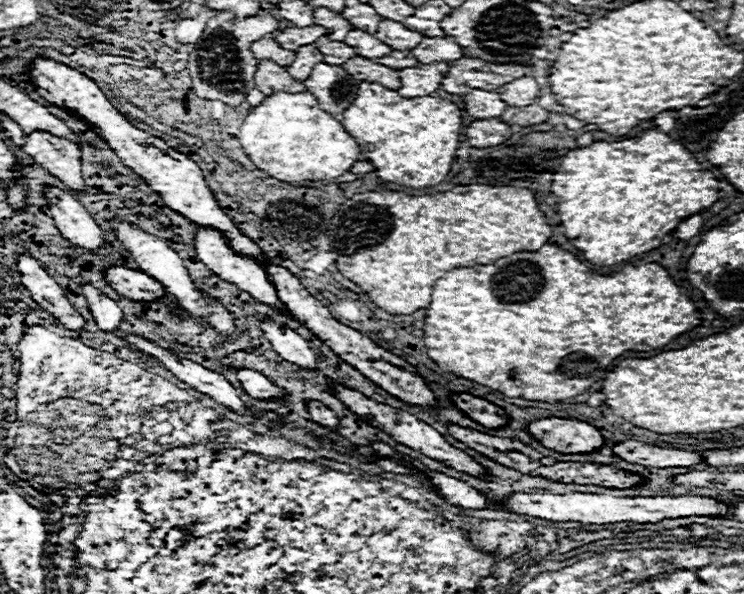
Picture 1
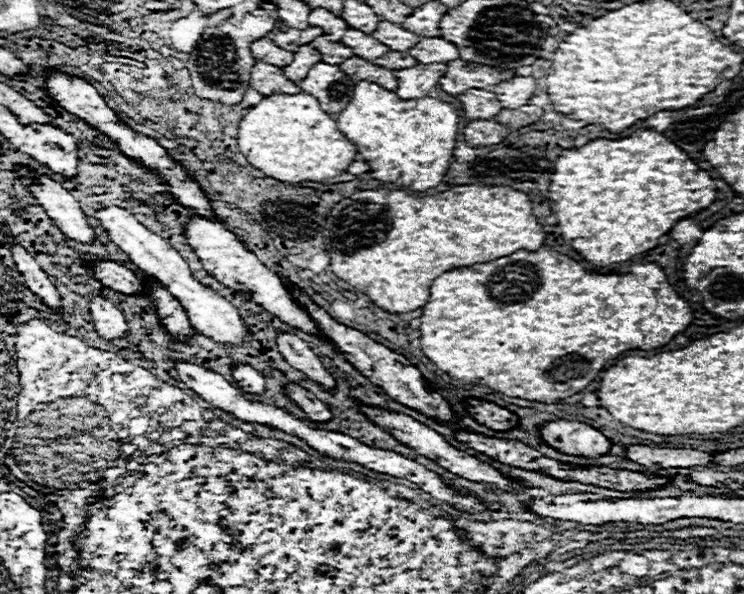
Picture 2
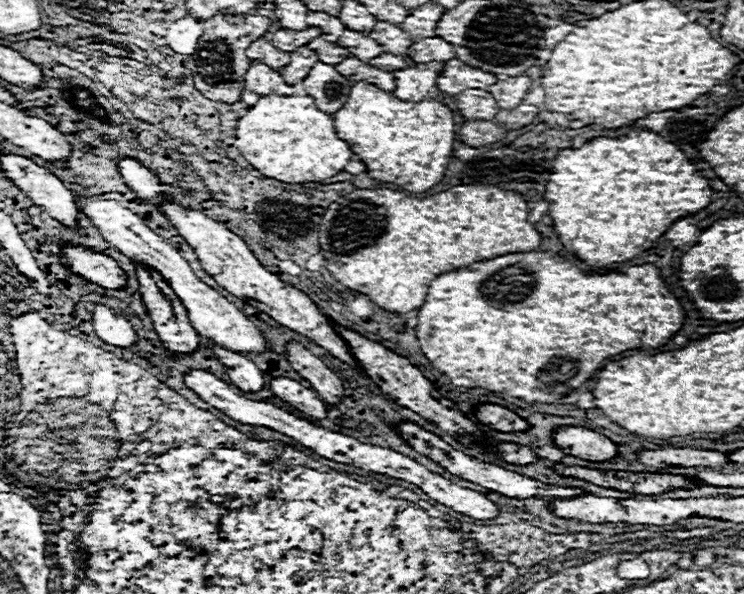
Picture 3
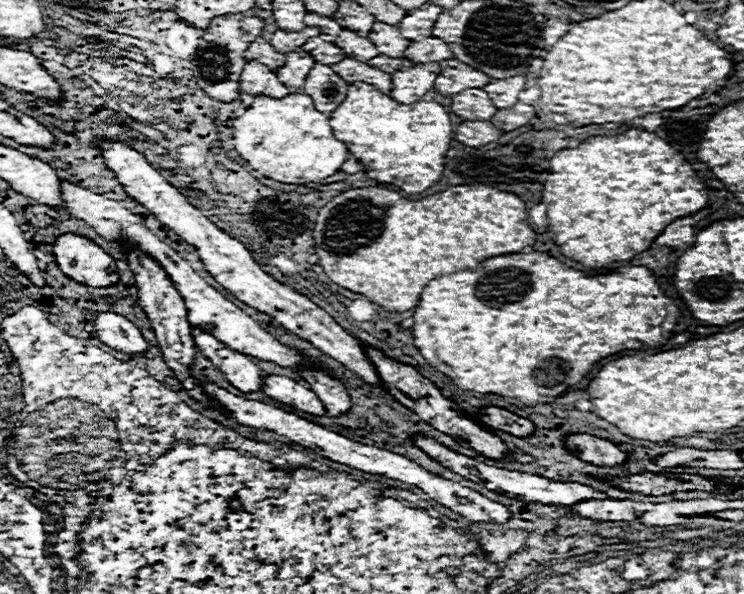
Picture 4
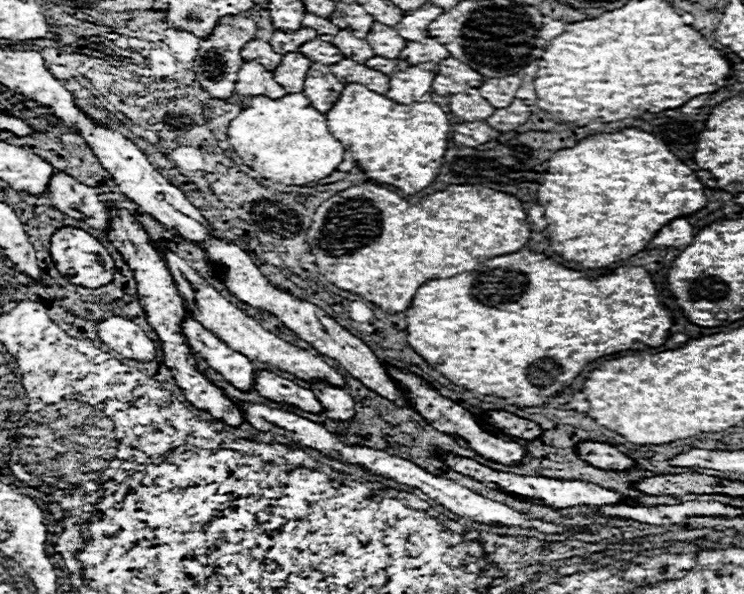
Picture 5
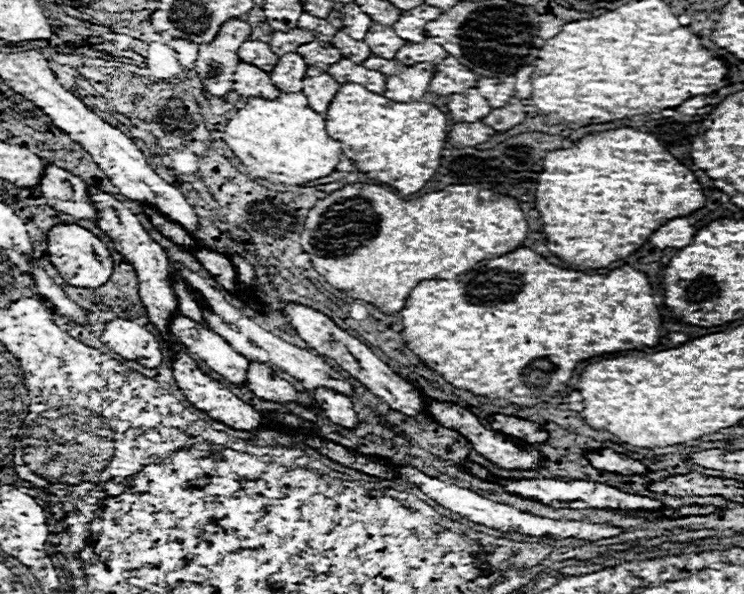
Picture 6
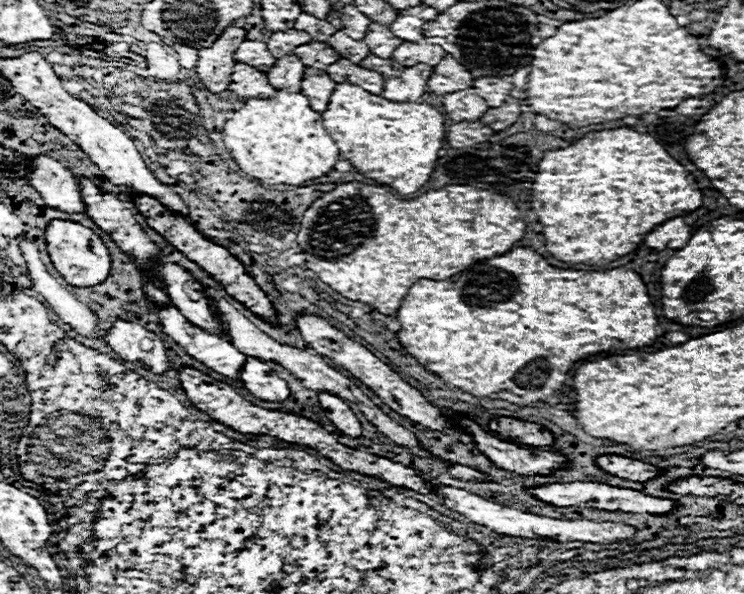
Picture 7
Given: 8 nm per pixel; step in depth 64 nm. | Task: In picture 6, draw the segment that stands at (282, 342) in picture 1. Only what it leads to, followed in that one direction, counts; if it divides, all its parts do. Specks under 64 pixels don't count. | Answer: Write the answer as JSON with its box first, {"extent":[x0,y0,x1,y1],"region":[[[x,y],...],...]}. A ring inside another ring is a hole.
{"extent":[312,388,358,430],"region":[[[316,388],[312,396],[318,402],[318,406],[324,410],[324,416],[334,424],[348,430],[354,430],[358,426],[356,412],[352,410],[352,400],[348,396],[340,396],[338,392],[326,388]]]}

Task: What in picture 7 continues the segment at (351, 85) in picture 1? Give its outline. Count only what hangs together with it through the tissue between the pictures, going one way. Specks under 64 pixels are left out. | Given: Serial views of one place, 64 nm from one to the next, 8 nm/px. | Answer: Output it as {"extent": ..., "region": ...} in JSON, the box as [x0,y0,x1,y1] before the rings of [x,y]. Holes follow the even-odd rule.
{"extent":[300,68,336,112],"region":[[[306,68],[300,94],[308,98],[310,108],[314,108],[314,112],[324,112],[334,88],[336,88],[336,82],[332,82],[326,72],[316,68]]]}

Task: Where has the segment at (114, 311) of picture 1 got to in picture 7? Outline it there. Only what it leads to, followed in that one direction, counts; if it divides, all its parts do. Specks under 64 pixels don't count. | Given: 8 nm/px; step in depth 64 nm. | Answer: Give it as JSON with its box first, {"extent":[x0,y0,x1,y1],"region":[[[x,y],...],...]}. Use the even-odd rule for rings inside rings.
{"extent":[106,320,170,374],"region":[[[116,320],[106,334],[106,344],[122,360],[140,364],[152,374],[166,374],[170,370],[164,342],[140,324]]]}

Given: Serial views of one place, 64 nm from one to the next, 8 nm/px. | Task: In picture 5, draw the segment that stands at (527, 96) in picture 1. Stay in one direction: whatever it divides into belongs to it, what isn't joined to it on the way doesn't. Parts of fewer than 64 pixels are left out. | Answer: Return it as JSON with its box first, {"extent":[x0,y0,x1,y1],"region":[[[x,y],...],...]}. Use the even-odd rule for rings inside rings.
{"extent":[478,76,522,108],"region":[[[518,76],[486,78],[478,86],[478,90],[494,108],[506,108],[516,98],[516,90],[518,90],[520,84],[522,84],[522,80]]]}

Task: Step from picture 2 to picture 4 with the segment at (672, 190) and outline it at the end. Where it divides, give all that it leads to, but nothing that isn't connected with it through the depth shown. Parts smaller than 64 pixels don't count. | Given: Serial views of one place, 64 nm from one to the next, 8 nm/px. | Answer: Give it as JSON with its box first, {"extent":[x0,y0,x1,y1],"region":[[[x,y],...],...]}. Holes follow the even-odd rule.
{"extent":[542,128,708,268],"region":[[[630,128],[618,136],[592,136],[588,140],[584,140],[578,148],[564,148],[560,152],[556,152],[550,160],[550,170],[546,174],[546,182],[542,184],[542,204],[546,204],[546,216],[548,216],[548,230],[554,234],[554,242],[560,248],[560,252],[574,260],[584,264],[586,268],[604,268],[610,262],[622,262],[622,260],[630,260],[636,254],[644,252],[650,248],[650,244],[654,242],[654,238],[676,218],[682,216],[690,216],[702,208],[706,208],[708,204],[708,186],[704,184],[702,178],[698,178],[696,170],[662,138],[658,138],[654,132],[646,132],[646,130],[638,130],[638,128]]]}

